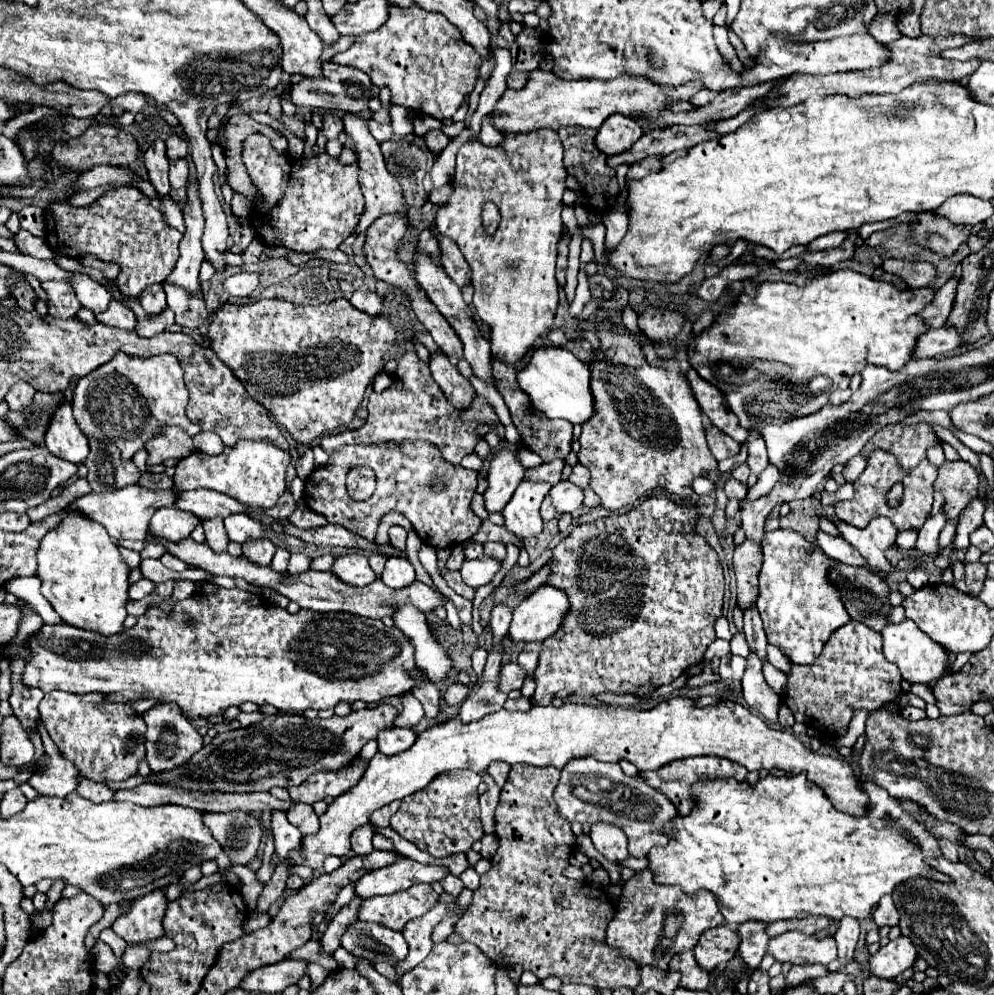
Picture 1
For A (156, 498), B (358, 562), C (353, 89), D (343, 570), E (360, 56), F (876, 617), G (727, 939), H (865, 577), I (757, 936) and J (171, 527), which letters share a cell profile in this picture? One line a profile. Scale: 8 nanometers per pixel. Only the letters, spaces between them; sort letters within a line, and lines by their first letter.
A
B D
C
E
F H
G
I
J

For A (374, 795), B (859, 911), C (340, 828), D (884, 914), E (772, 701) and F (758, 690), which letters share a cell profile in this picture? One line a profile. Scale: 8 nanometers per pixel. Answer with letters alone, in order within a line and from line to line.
A C
B
D
E F

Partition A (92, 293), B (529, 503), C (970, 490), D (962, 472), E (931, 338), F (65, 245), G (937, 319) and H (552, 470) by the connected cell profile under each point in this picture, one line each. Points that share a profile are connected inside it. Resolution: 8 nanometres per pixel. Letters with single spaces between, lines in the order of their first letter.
A
B
C D
E
F
G
H

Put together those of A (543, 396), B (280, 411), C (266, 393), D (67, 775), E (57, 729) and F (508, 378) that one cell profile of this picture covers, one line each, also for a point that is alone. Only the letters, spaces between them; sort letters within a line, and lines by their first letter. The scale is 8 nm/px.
A
B C
D
E
F

